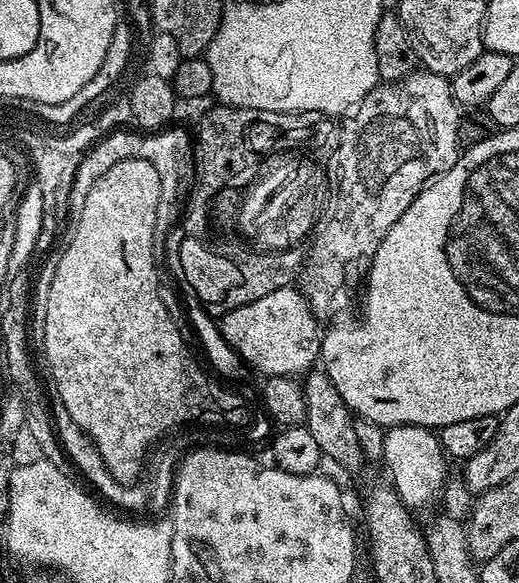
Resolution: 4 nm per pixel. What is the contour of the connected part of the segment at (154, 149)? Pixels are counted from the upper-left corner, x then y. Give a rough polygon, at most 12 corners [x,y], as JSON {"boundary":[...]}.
{"boundary":[[183,129],[112,131],[79,159],[68,211],[117,163],[153,163],[160,186],[193,185],[193,141]]}

